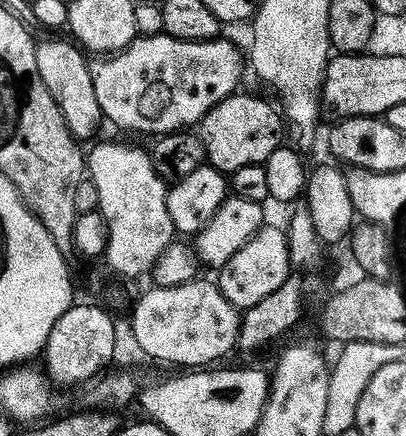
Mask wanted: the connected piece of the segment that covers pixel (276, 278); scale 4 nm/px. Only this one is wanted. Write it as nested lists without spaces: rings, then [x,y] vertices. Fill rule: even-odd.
[[[264,226],[259,229],[257,234],[253,234],[253,238],[249,238],[249,242],[245,242],[245,246],[241,246],[241,250],[237,250],[233,254],[233,258],[229,258],[229,262],[225,262],[225,266],[218,269],[217,283],[221,294],[225,294],[225,298],[229,298],[229,302],[234,308],[246,310],[257,306],[257,302],[261,302],[261,298],[265,298],[265,294],[273,294],[273,290],[277,290],[277,286],[281,286],[281,282],[285,282],[292,275],[293,265],[291,262],[291,252],[287,248],[287,233],[282,227],[270,228]]]

